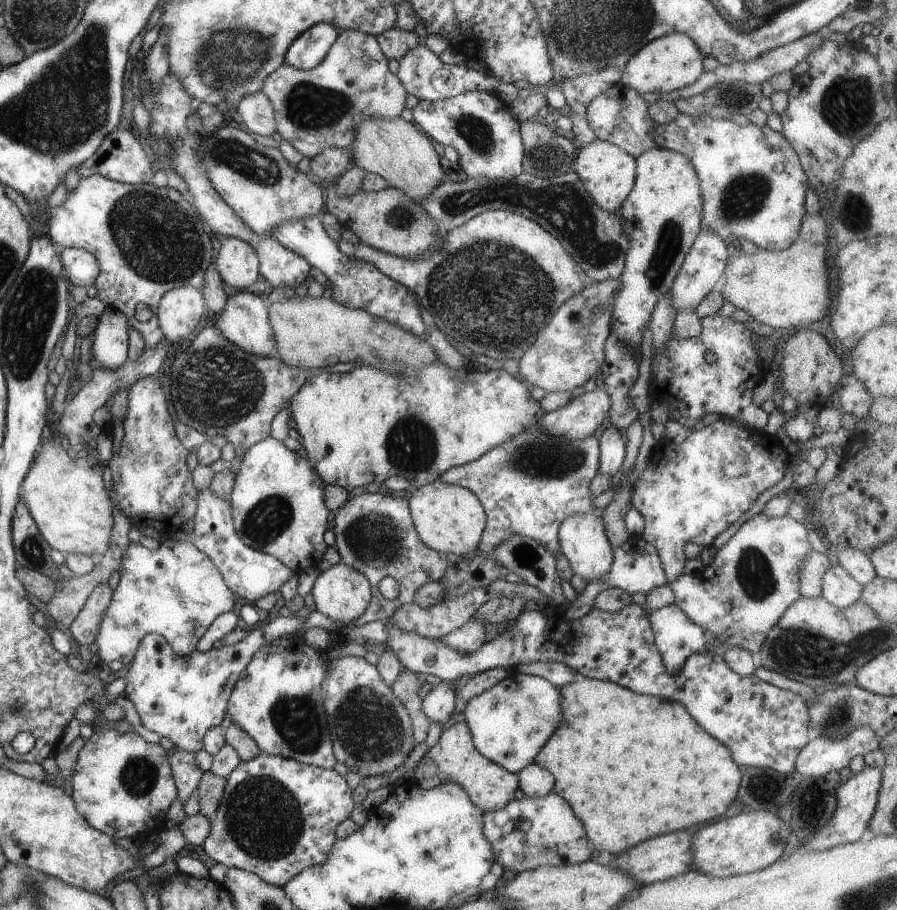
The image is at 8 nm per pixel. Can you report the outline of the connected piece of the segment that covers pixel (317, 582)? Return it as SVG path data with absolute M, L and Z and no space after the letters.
M341 562L332 565L325 571L321 571L314 580L310 593L315 610L329 617L339 627L349 625L356 618L359 618L367 608L371 596L370 584L365 576L346 567Z

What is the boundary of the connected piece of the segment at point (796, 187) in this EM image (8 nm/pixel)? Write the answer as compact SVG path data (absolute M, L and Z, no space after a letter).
M678 112L670 123L656 124L652 135L655 146L683 154L695 169L702 196L701 229L716 232L727 246L730 239L745 238L768 251L783 250L795 240L805 215L804 196L809 180L796 152L780 132L769 129L766 124L762 127L753 123L739 126L728 118L690 117Z

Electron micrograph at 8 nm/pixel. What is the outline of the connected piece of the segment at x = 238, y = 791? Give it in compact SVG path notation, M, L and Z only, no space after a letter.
M259 752L248 761L240 761L226 776L220 801L210 819L210 831L202 842L203 851L228 869L241 869L257 875L269 885L282 887L305 867L326 861L336 839L336 826L354 808L352 789L333 769L306 765L279 755Z

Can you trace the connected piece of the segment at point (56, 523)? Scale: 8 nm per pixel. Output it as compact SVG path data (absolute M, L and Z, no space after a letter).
M56 438L39 444L37 454L35 454L35 458L22 480L19 497L23 499L23 502L26 502L27 510L35 521L43 540L47 542L51 550L101 557L110 547L109 532L111 532L113 524L112 505L108 493L103 487L103 481L101 481L101 467L92 461L83 463L83 459L73 461L65 451Z

